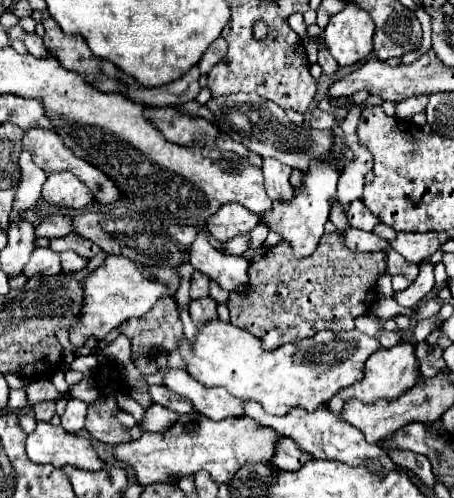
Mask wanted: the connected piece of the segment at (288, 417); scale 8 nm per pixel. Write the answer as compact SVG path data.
M242 400L242 404L244 404L244 416L256 420L258 424L274 428L282 436L292 438L296 442L296 446L302 452L310 454L314 460L338 460L348 466L360 466L368 458L372 458L372 460L380 460L386 470L396 468L396 464L388 458L388 454L384 452L384 448L380 444L368 444L364 440L362 432L358 432L352 424L332 416L332 412L328 412L326 406L320 406L314 412L306 412L304 408L292 408L292 412L288 412L284 416L272 416L272 414L266 414L264 408L260 404L256 404L254 400Z

